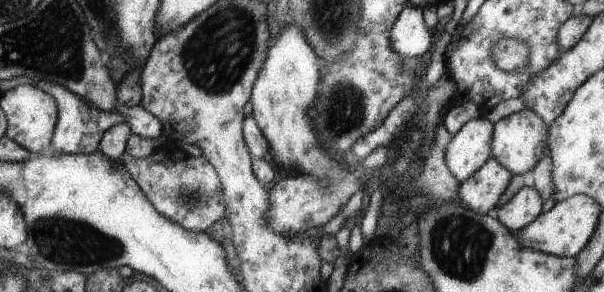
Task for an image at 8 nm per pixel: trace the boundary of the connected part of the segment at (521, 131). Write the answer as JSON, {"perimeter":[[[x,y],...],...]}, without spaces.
{"perimeter":[[[532,109],[523,110],[504,117],[494,123],[492,158],[505,165],[513,174],[521,175],[533,168],[545,155],[548,141],[547,123]]]}

